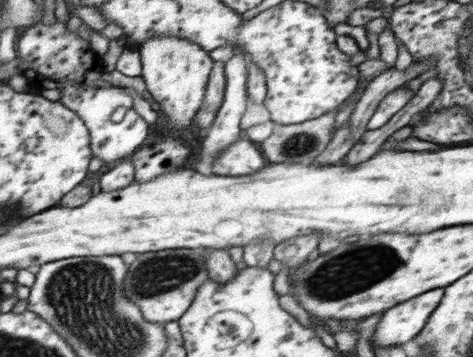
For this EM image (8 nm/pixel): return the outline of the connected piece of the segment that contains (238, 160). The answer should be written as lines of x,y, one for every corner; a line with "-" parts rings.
245,137
221,153
221,157
213,166
213,172
216,175
231,175
231,177
251,176
270,164
271,161
261,146

